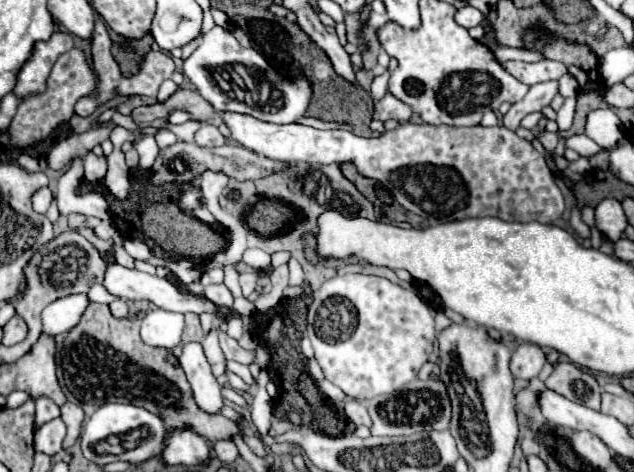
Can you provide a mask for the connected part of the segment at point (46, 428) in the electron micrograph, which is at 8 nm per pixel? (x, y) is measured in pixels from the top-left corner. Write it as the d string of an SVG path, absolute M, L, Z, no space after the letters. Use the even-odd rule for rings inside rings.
M62 418L50 420L46 422L34 436L34 450L54 456L62 450L62 440L66 436L66 426L62 422Z

